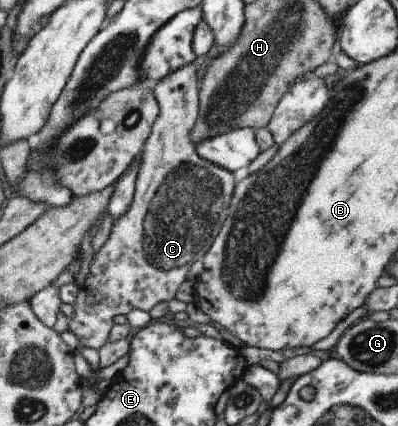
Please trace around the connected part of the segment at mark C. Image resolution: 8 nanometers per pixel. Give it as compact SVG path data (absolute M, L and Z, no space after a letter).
M193 61L180 66L151 86L152 95L158 104L158 114L141 151L132 202L126 214L122 214L118 222L113 222L106 242L93 254L90 270L74 298L73 314L67 318L67 329L76 336L79 346L86 346L97 352L106 343L114 316L128 315L130 310L148 313L156 304L174 299L190 266L197 260L202 260L227 216L230 196L234 191L234 178L228 170L202 160L190 142L190 130L196 122L198 109L198 82Z

